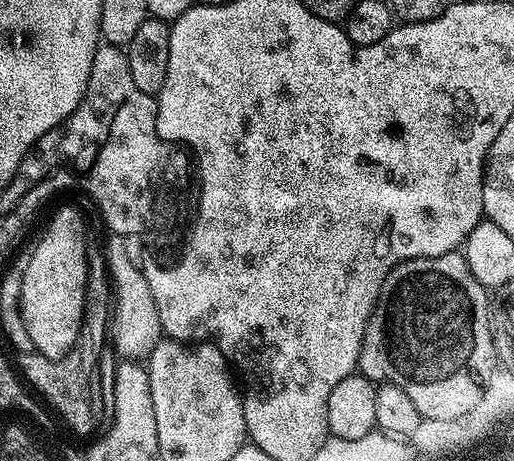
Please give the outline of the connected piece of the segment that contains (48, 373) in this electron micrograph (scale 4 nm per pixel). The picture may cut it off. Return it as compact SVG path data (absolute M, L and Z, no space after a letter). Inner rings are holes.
M94 238L87 239L86 242L86 281L90 284L90 324L82 321L82 325L86 327L86 344L82 344L82 356L86 356L86 360L78 360L78 356L74 356L70 364L46 364L46 358L36 354L26 356L22 360L22 366L38 388L62 407L64 415L74 428L80 431L84 438L90 438L94 436L94 427L98 424L98 388L96 376L86 376L86 372L96 372L90 367L90 360L99 363L102 343L107 343L108 325L112 319L110 267L106 265L103 245L98 245Z

